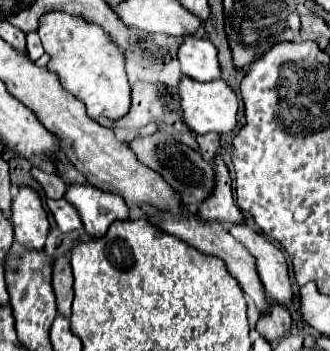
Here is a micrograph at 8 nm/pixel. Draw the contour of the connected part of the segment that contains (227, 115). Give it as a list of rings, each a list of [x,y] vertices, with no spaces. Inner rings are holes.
[[[182,78],[178,86],[180,98],[182,98],[182,110],[184,110],[184,122],[196,132],[196,134],[228,134],[236,128],[236,114],[238,114],[238,98],[234,90],[224,82],[196,82],[192,78]]]

